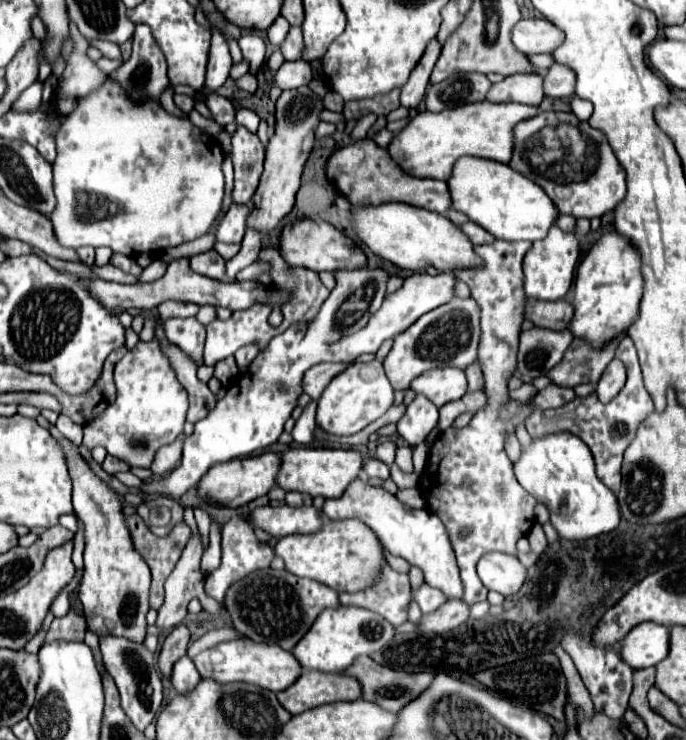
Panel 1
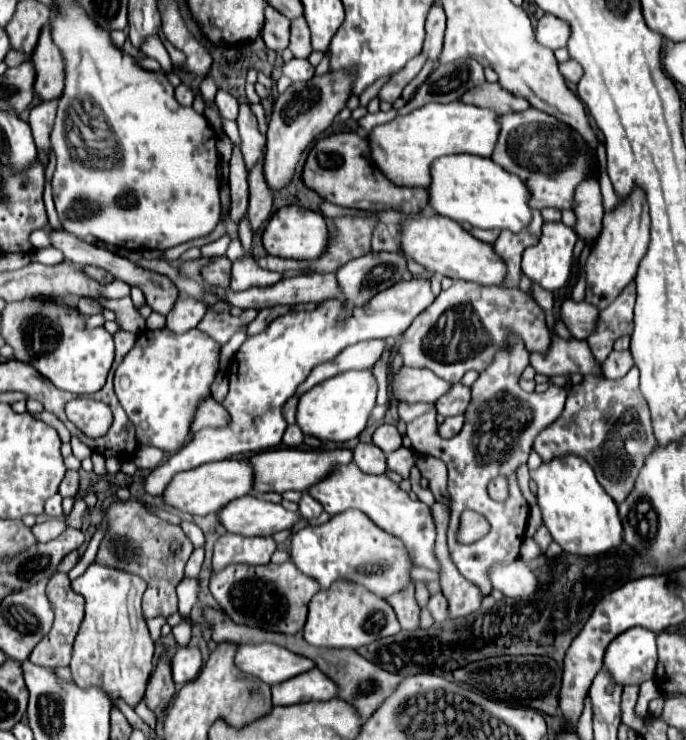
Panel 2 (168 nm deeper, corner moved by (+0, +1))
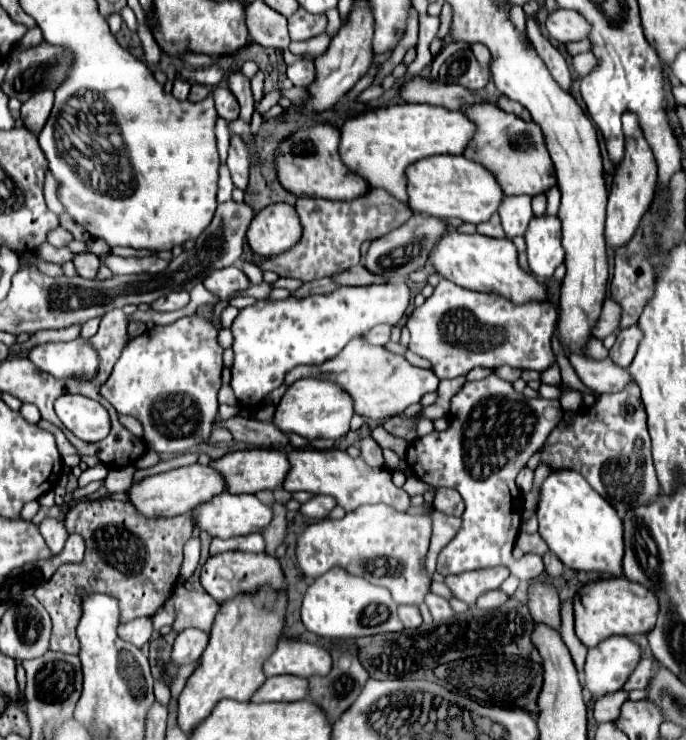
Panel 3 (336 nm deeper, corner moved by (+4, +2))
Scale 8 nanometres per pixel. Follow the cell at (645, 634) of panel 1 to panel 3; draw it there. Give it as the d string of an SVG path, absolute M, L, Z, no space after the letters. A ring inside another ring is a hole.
M612 635L588 651L584 665L586 689L596 695L616 693L624 687L642 659L642 647L626 635Z

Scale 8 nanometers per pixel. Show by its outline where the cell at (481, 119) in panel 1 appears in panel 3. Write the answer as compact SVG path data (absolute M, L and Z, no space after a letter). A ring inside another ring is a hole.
M426 103L388 105L378 111L364 113L344 123L342 133L342 159L350 169L358 169L374 187L386 189L392 197L408 205L406 169L430 155L452 153L462 155L474 139L476 125L462 111L448 111Z

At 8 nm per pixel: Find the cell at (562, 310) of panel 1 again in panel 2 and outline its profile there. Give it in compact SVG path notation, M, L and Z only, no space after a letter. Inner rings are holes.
M564 300L560 318L574 338L586 340L592 334L592 330L596 330L598 314L600 314L600 310L596 306L590 306L588 302Z

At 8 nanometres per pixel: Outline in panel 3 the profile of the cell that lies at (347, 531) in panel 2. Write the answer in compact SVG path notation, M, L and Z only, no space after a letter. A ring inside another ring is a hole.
M362 505L342 519L322 519L308 525L296 537L296 559L310 579L324 575L332 567L342 567L374 585L386 587L398 605L420 605L430 591L424 573L424 557L432 537L432 519L398 513L386 505Z

